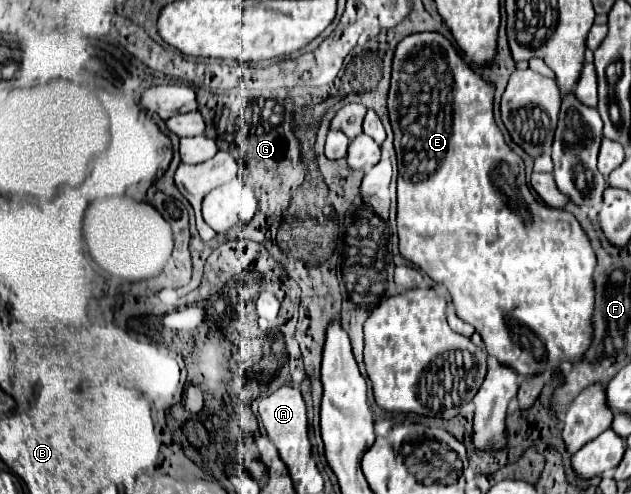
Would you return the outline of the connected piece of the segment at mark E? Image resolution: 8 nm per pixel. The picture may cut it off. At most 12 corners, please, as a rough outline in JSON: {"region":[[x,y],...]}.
{"region":[[399,42],[399,252],[521,376],[583,360],[595,252],[493,86]]}

